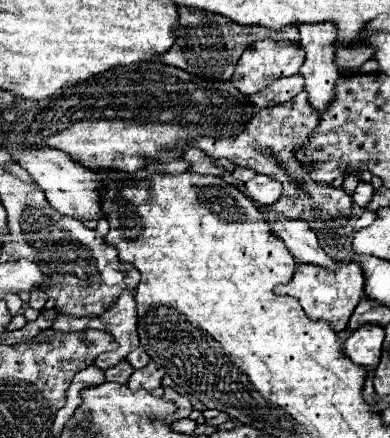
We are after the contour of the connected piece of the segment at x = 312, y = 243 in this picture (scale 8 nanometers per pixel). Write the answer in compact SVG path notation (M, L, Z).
M276 218L274 224L274 232L278 238L284 240L284 244L288 246L288 250L292 252L292 256L302 262L302 264L314 264L314 266L324 266L326 270L336 270L338 262L334 258L330 258L320 246L318 246L318 238L314 232L310 232L310 228L306 226L306 222L290 222L286 218Z

